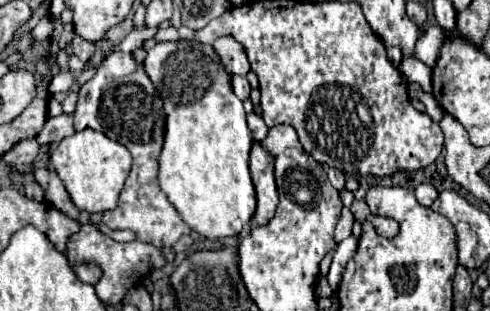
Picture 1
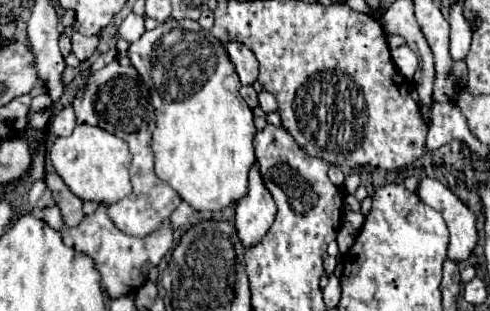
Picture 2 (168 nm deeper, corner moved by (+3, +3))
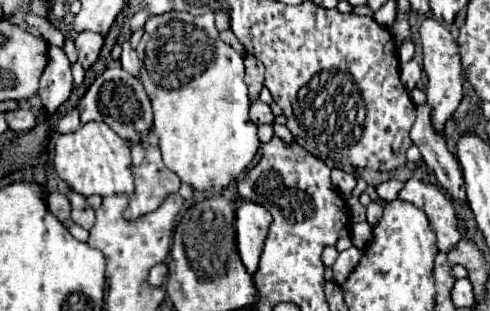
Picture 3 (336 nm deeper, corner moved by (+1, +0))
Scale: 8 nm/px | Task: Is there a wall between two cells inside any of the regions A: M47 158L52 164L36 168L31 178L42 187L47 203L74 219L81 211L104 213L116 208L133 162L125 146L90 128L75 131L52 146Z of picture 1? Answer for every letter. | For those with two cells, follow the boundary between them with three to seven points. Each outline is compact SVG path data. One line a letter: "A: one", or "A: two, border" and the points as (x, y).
A: two, border (49, 165), (62, 182), (71, 201), (81, 210)

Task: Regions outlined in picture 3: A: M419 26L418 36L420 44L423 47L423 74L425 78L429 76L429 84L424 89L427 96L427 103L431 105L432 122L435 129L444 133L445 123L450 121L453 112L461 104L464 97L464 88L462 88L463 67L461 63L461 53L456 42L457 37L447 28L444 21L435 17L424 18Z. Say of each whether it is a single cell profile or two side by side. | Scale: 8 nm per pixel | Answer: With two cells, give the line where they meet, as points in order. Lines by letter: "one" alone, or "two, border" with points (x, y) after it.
A: one

